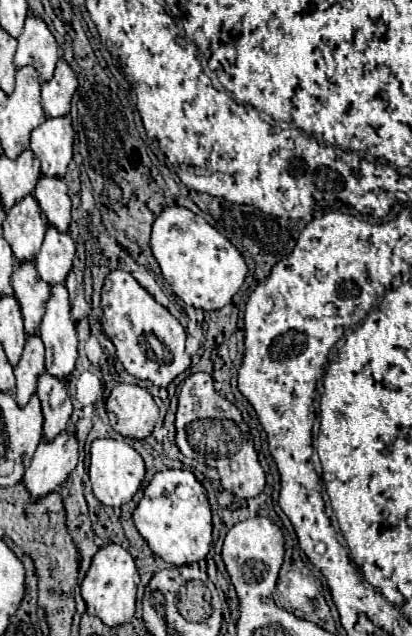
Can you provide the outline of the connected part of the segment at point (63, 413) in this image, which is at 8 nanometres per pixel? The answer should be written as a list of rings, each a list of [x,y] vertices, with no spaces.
[[[43,373],[43,377],[39,377],[37,397],[41,401],[43,419],[45,419],[41,439],[49,443],[67,429],[71,417],[71,399],[67,395],[65,381],[59,381],[49,373]]]

